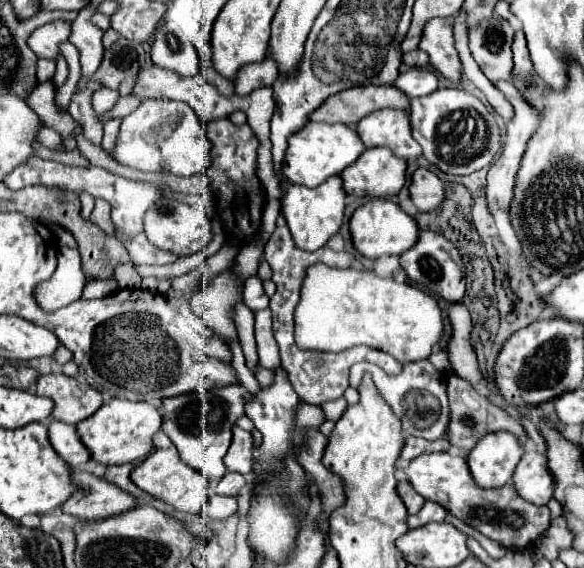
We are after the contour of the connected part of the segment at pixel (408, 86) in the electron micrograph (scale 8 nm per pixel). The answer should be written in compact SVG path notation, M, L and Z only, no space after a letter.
M410 68L396 78L394 86L398 86L408 98L416 98L432 94L440 86L440 80L428 68Z

